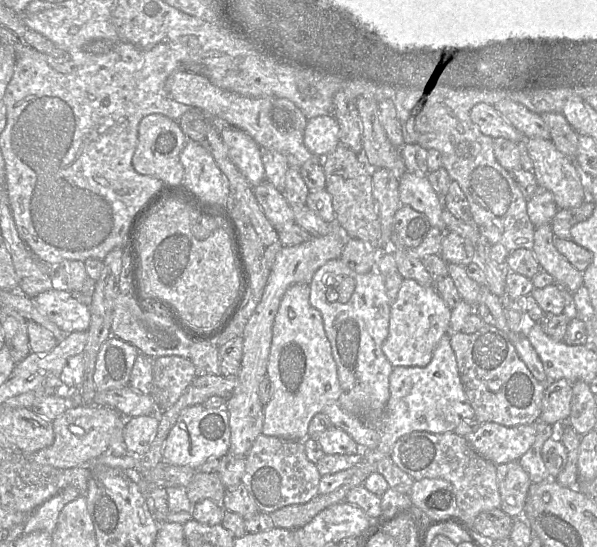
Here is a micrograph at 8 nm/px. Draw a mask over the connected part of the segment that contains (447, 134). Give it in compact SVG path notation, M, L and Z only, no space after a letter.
M378 85L378 100L383 99L392 99L405 143L417 144L425 149L436 149L441 153L443 167L451 179L459 184L469 202L472 218L479 228L480 235L492 245L502 244L510 252L521 248L532 250L535 227L527 214L527 200L511 173L497 161L493 149L494 138L484 135L470 118L470 111L474 105L486 103L494 107L495 103L505 99L505 94L482 88L412 89Z

